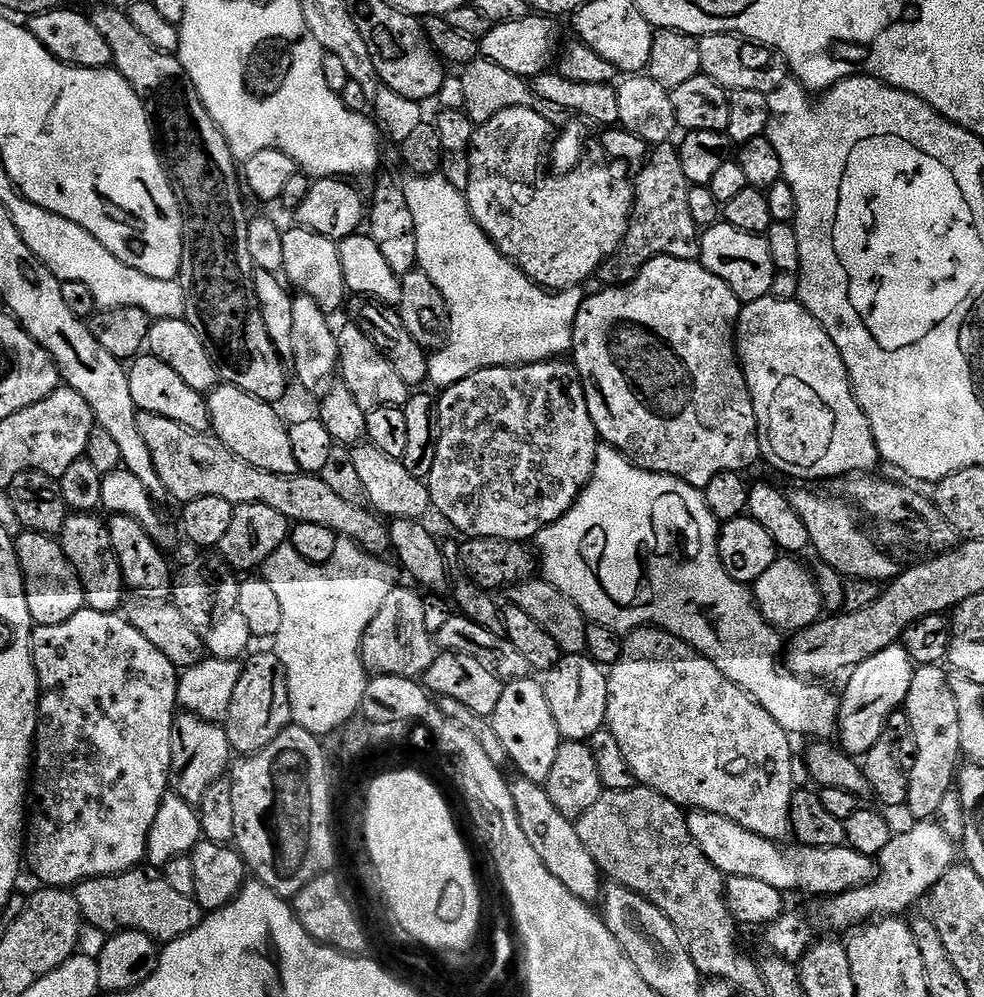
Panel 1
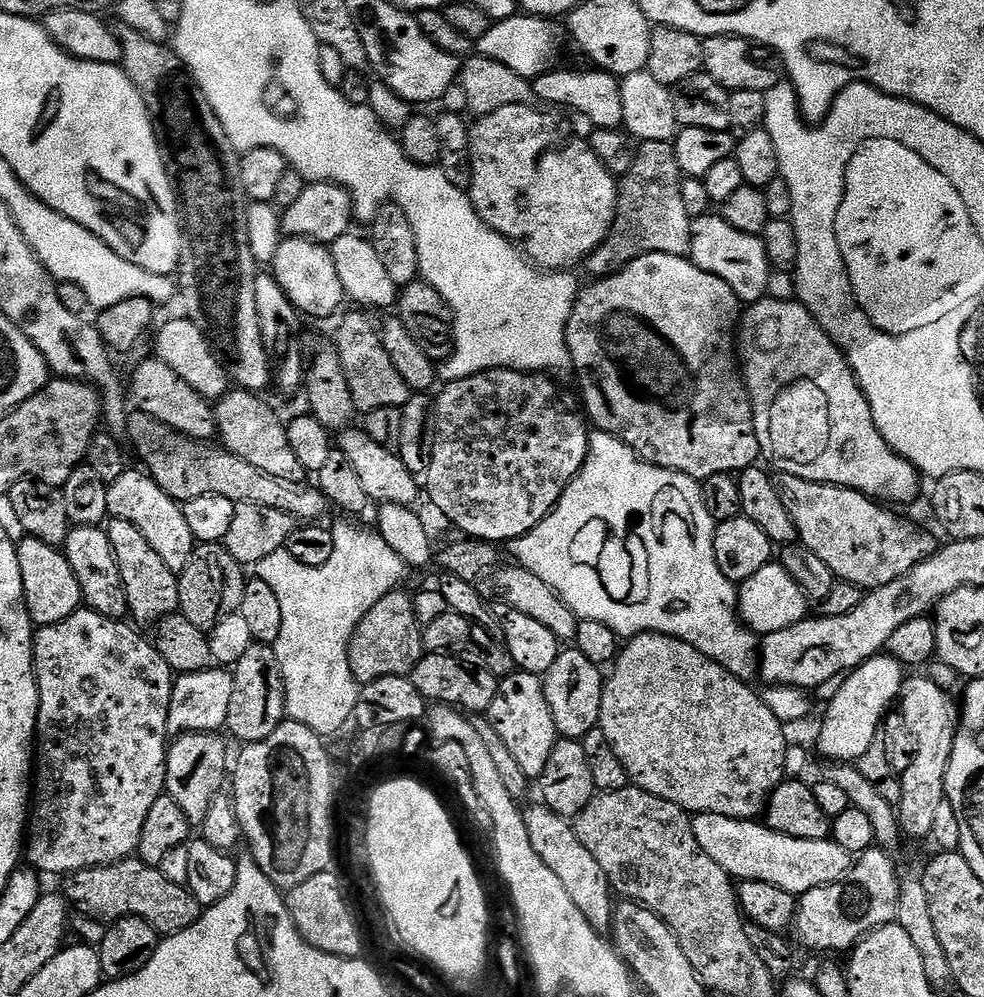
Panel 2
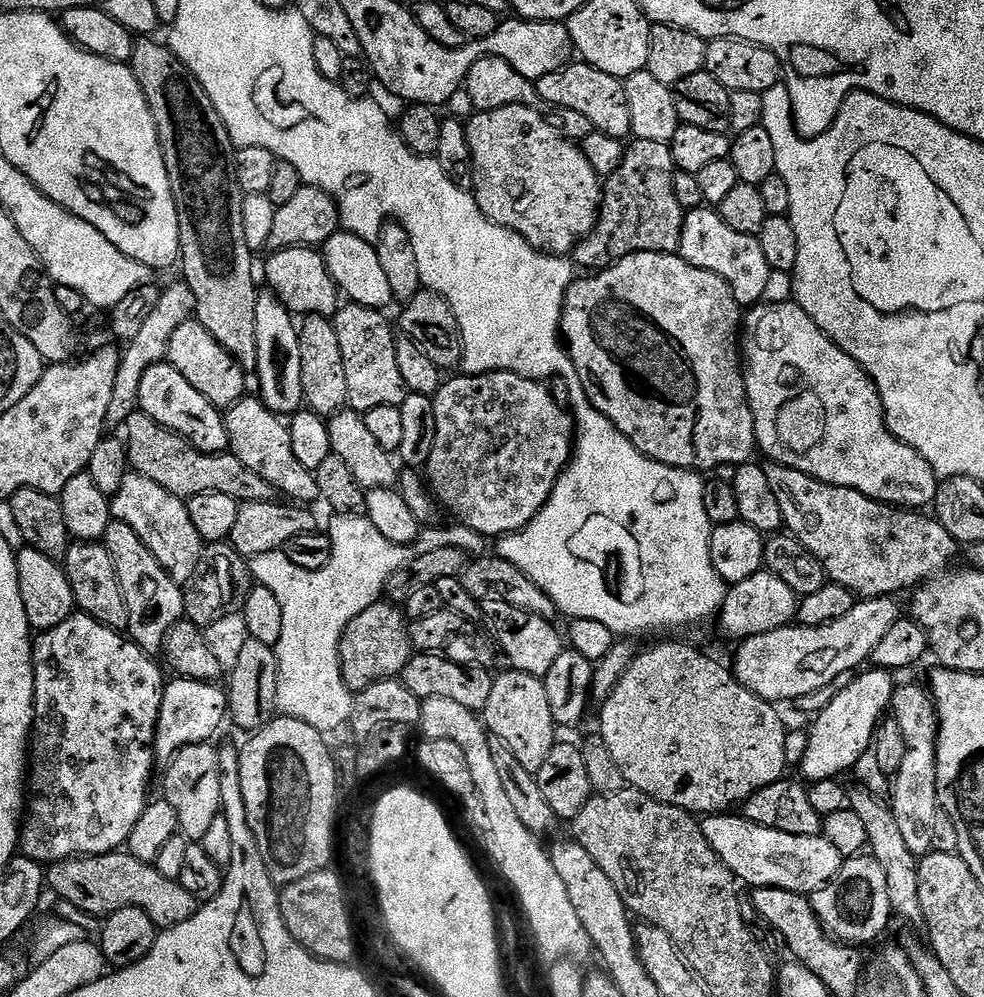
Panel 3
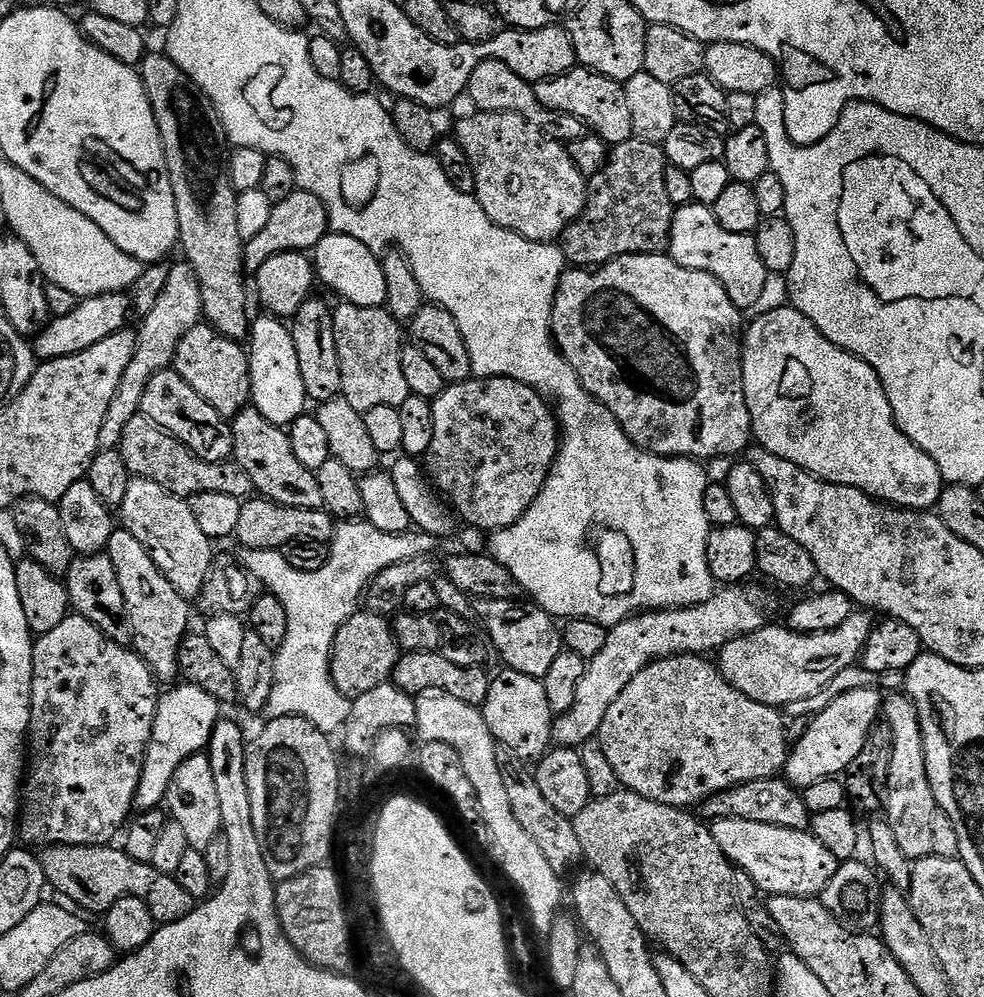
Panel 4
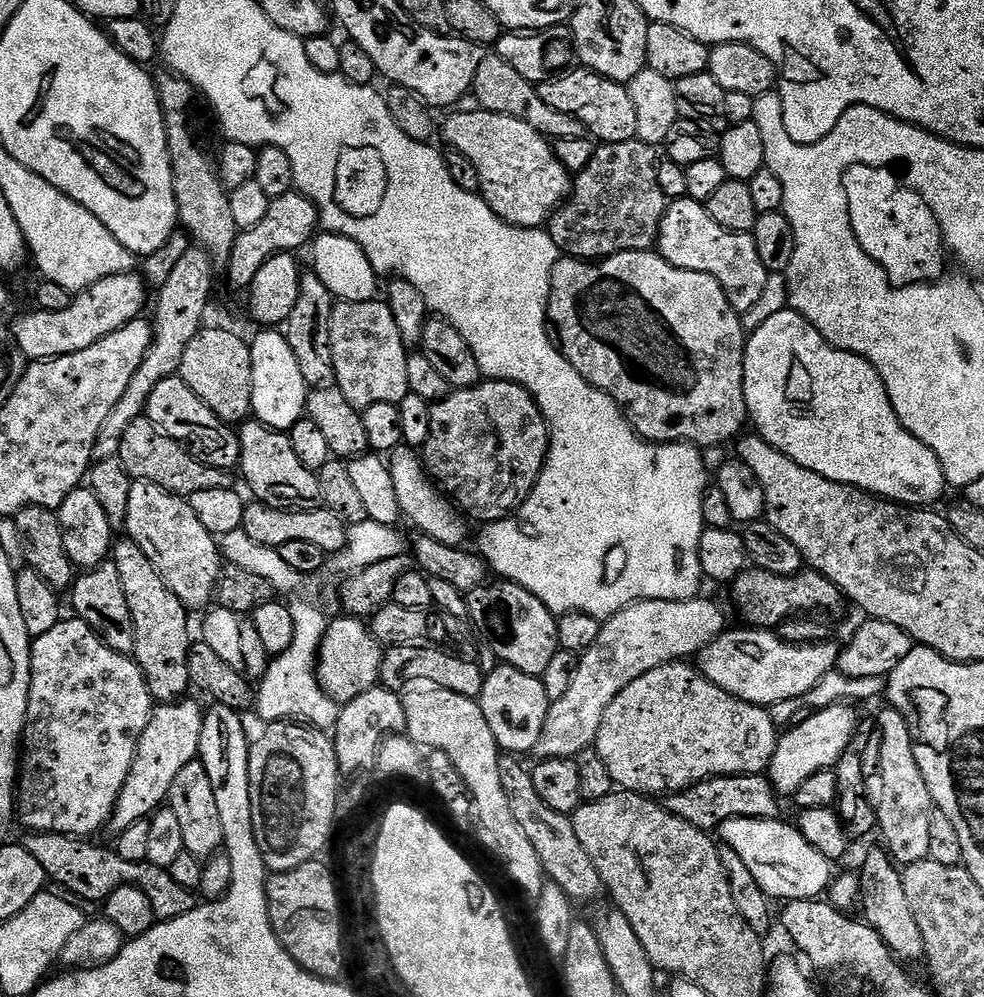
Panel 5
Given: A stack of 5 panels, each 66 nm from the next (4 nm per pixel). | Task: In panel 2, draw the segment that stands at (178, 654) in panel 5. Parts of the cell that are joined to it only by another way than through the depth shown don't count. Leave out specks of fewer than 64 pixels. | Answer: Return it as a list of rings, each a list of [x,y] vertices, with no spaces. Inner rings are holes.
[[[109,519],[106,531],[110,538],[110,546],[114,546],[118,574],[122,574],[122,586],[126,590],[131,619],[137,625],[155,626],[167,616],[177,615],[180,607],[177,573],[172,572],[170,566],[166,566],[166,562],[162,562],[162,557],[150,547],[150,542],[146,542],[142,530],[138,530],[134,522]]]

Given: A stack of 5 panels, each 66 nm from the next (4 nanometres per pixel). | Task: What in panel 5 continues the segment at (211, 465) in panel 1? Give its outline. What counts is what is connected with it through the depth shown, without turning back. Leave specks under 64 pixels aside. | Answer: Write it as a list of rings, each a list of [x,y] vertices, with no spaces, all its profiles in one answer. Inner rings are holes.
[[[145,415],[130,422],[126,435],[122,438],[119,458],[122,466],[126,466],[126,470],[132,475],[133,480],[154,482],[154,486],[162,486],[162,490],[172,492],[175,496],[190,498],[198,494],[198,490],[230,488],[234,484],[231,471],[202,463],[177,440],[170,438],[170,434],[154,426],[154,422],[150,422]]]

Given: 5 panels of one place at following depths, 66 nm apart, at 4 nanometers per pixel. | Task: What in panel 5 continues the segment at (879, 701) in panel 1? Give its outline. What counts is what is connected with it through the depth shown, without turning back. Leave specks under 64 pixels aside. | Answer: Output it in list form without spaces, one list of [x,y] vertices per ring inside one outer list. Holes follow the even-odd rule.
[[[837,702],[829,708],[813,711],[810,718],[802,725],[794,725],[787,729],[788,733],[780,736],[775,756],[766,773],[781,797],[795,797],[798,786],[805,784],[813,774],[835,769],[846,749],[853,747],[856,736],[855,707],[844,702]]]

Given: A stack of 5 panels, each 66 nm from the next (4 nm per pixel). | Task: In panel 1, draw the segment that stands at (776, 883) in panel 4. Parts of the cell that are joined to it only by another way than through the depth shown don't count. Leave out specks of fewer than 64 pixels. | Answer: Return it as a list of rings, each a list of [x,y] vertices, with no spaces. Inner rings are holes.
[[[692,810],[687,813],[687,817],[694,842],[725,877],[759,878],[785,894],[791,894],[795,888],[801,888],[802,891],[809,892],[812,896],[822,896],[821,898],[829,898],[851,888],[862,887],[877,877],[877,861],[866,854],[858,854],[858,850],[847,846],[839,848],[795,846],[796,848],[787,852],[783,843],[762,838],[738,826],[738,822],[730,822],[730,818],[722,818],[713,812]]]

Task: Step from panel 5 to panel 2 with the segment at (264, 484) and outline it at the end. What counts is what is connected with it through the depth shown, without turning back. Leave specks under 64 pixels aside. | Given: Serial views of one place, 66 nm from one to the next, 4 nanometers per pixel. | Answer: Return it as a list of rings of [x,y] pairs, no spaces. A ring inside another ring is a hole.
[[[229,391],[228,395],[215,401],[216,430],[218,440],[228,451],[233,452],[242,462],[250,462],[254,470],[270,474],[273,478],[284,478],[294,484],[303,484],[306,473],[302,462],[298,462],[294,450],[290,450],[290,438],[285,421],[255,392]]]

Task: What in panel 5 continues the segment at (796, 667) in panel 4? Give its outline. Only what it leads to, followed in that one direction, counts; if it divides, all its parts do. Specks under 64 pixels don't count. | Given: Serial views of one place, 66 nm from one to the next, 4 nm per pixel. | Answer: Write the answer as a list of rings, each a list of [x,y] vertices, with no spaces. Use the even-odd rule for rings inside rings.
[[[740,626],[737,632],[732,631],[725,630],[714,642],[710,642],[710,646],[706,646],[698,654],[700,673],[706,678],[710,678],[710,682],[714,682],[714,686],[726,690],[726,694],[730,694],[742,702],[761,706],[786,702],[790,698],[798,698],[802,694],[814,690],[814,686],[818,686],[818,682],[822,682],[828,677],[829,672],[837,667],[842,651],[839,643],[837,645],[832,644],[833,642],[792,644],[775,631],[757,630],[751,626]]]

